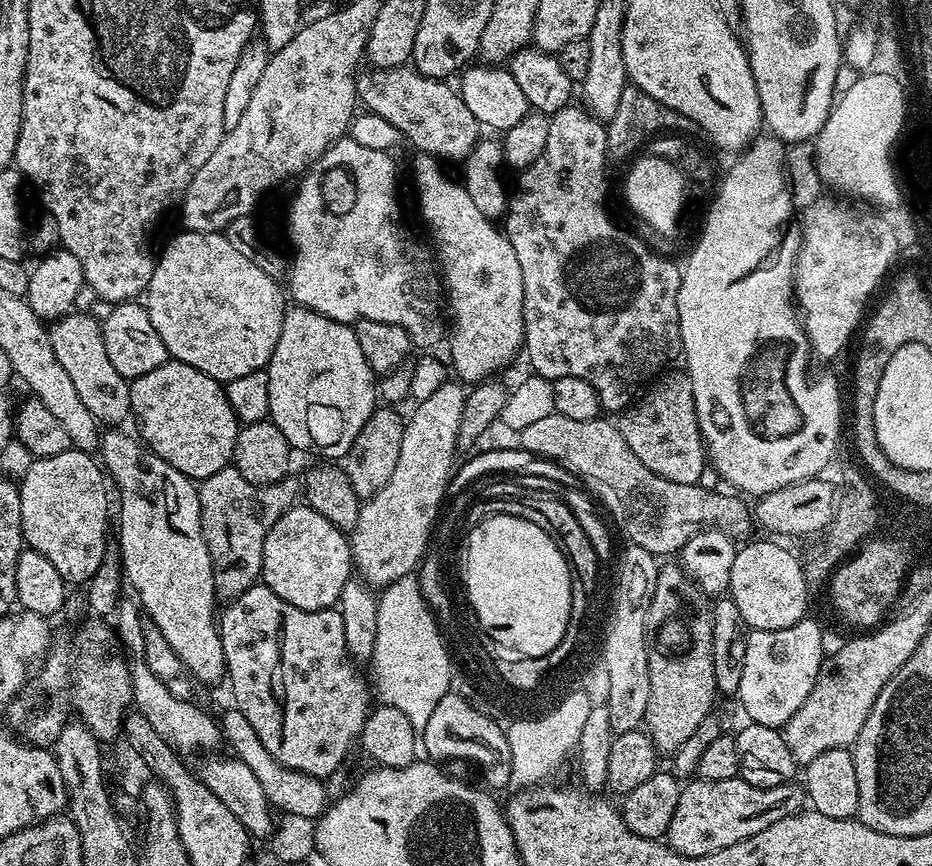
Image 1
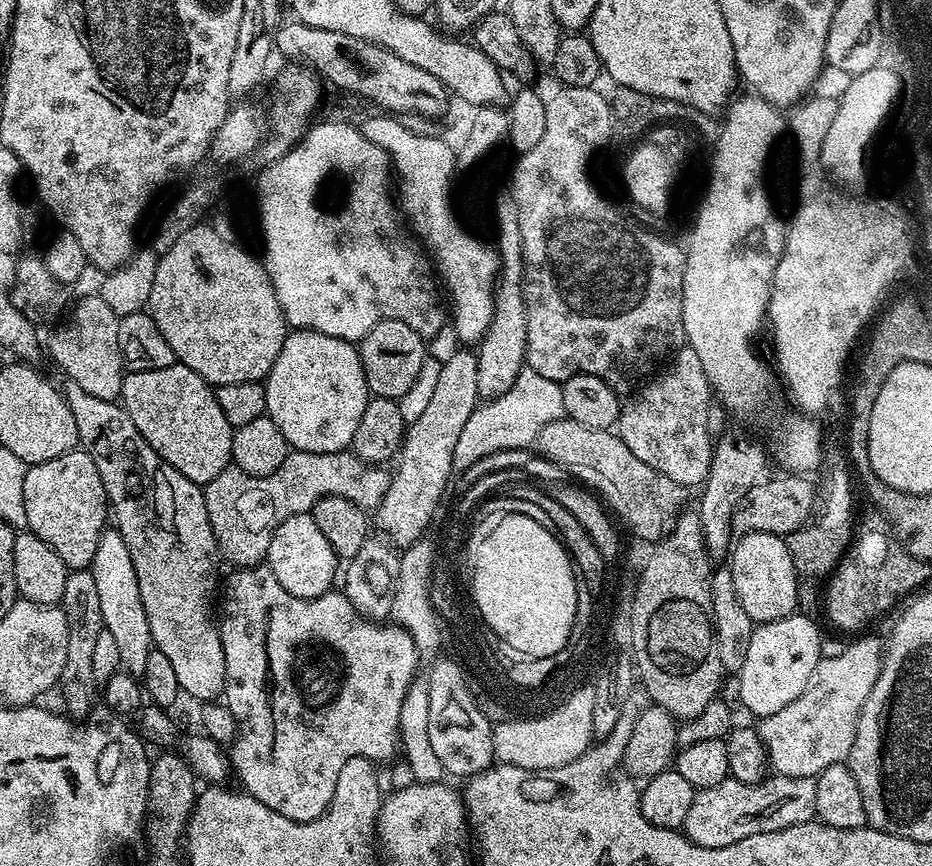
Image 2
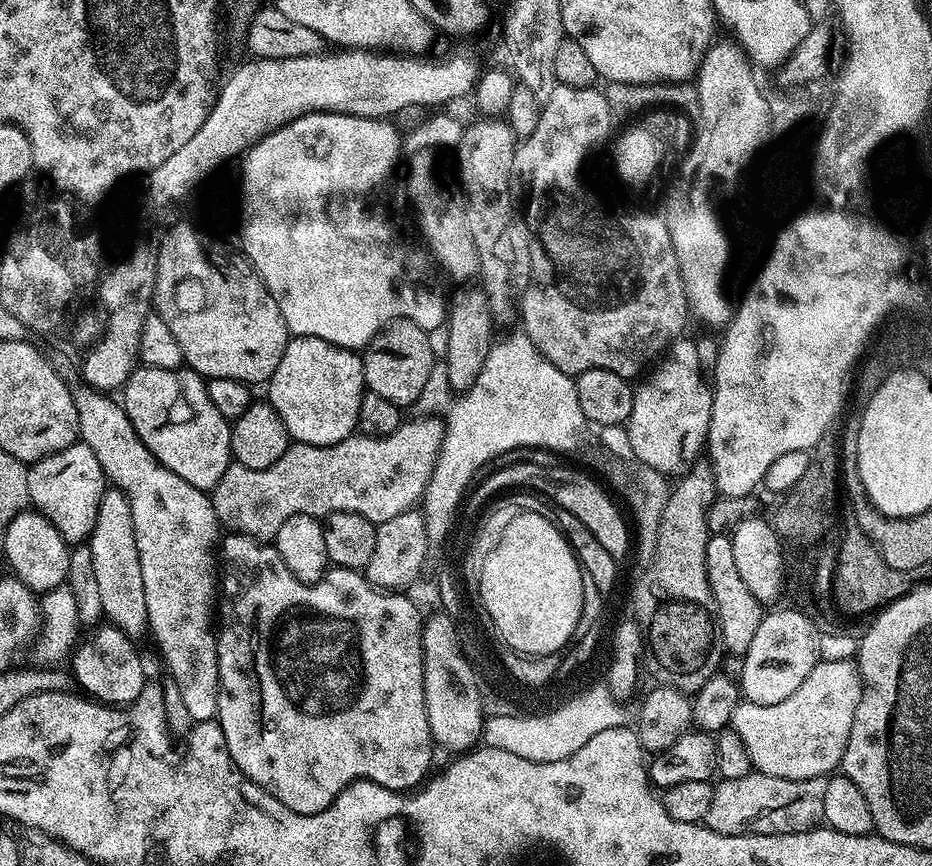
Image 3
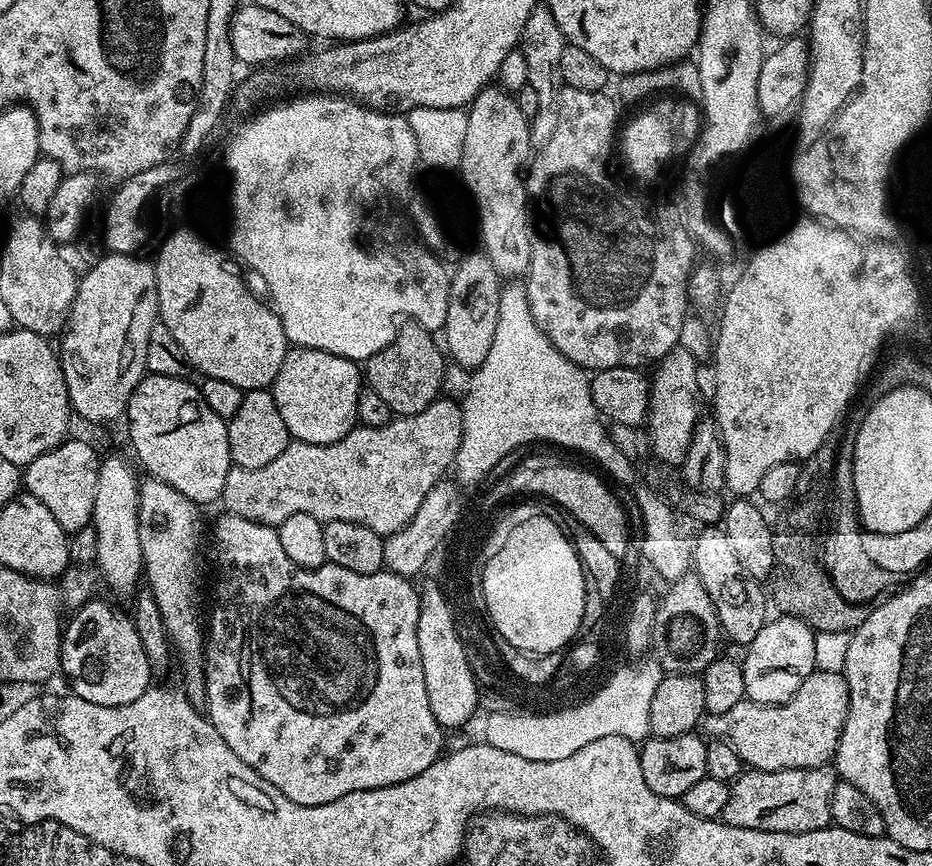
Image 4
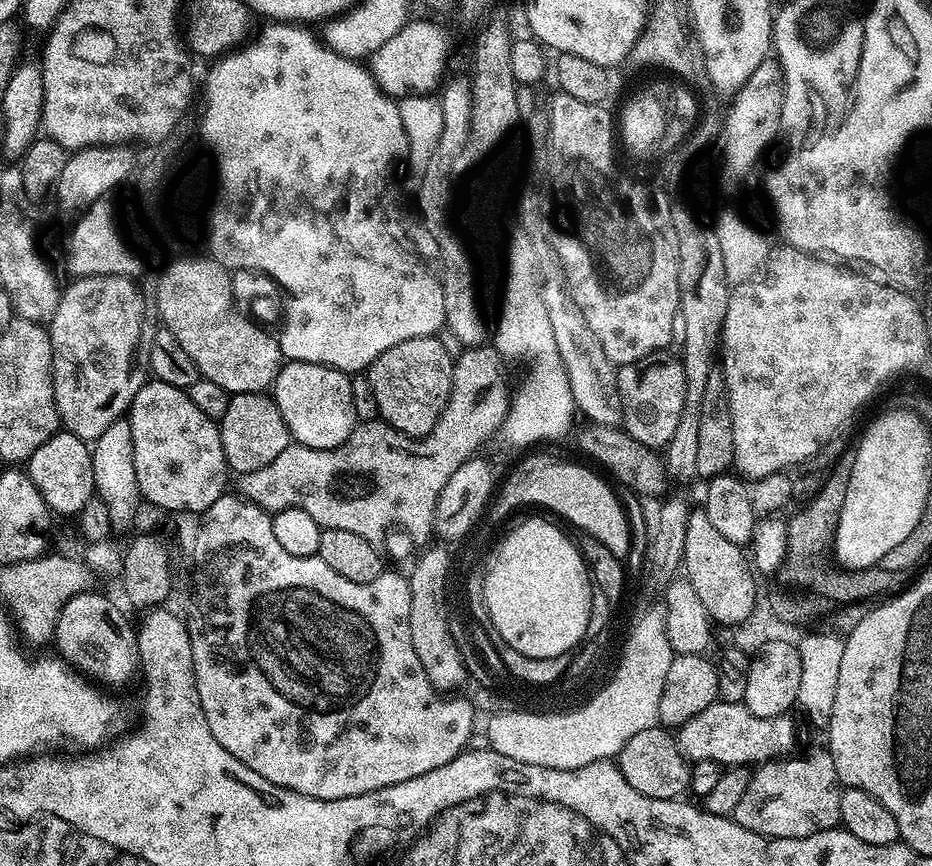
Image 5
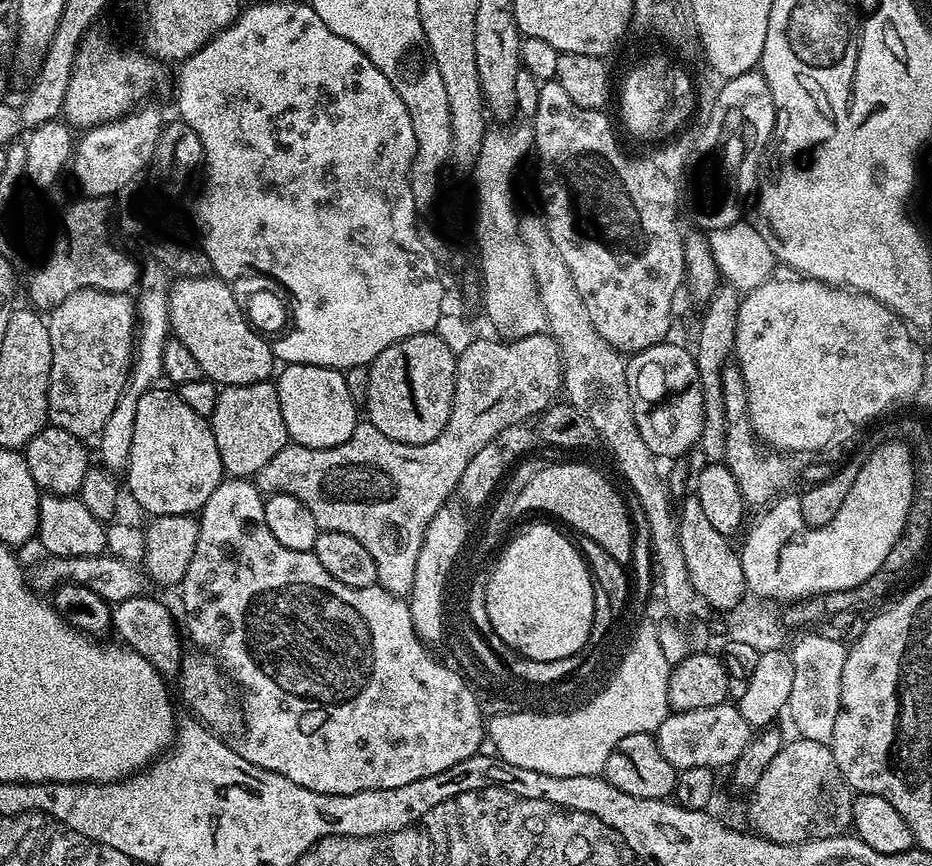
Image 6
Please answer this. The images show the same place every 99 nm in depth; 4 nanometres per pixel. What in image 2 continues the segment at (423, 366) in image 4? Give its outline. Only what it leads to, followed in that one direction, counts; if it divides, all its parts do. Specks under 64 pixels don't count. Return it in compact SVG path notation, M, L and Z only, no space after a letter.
M383 320L374 326L358 342L358 351L364 377L368 383L368 390L372 396L381 396L399 401L410 386L418 379L418 373L422 370L422 362L426 359L424 352L425 337L415 332L406 322L397 320Z

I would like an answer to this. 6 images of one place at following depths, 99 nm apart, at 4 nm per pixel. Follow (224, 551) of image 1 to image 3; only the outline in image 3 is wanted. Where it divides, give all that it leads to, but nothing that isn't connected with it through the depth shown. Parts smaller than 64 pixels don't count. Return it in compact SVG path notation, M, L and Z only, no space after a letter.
M432 414L416 419L420 420L401 423L389 436L353 434L342 442L327 446L289 443L282 458L278 458L274 466L266 466L266 470L250 470L235 462L229 464L226 474L222 474L222 478L218 478L218 482L210 489L217 520L233 533L268 542L276 537L282 522L295 516L323 518L331 512L357 512L371 524L377 525L386 522L386 518L394 518L409 511L413 505L408 501L408 486L420 486L423 492L426 490L436 465L436 455L440 453L444 441L443 419Z

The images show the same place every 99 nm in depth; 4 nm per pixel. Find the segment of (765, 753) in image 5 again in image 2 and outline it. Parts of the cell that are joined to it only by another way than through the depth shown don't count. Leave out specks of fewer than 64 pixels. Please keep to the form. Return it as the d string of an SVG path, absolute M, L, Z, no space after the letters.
M868 636L857 644L849 643L838 654L838 658L821 658L818 666L814 666L814 674L810 674L810 682L806 682L806 690L790 702L790 706L782 706L778 714L770 714L759 721L758 731L762 742L768 751L768 762L773 773L789 776L790 778L817 777L826 766L843 764L848 759L850 750L854 746L856 723L860 717L862 706L866 698L870 698L870 690L880 676L880 668L884 664L885 649Z

